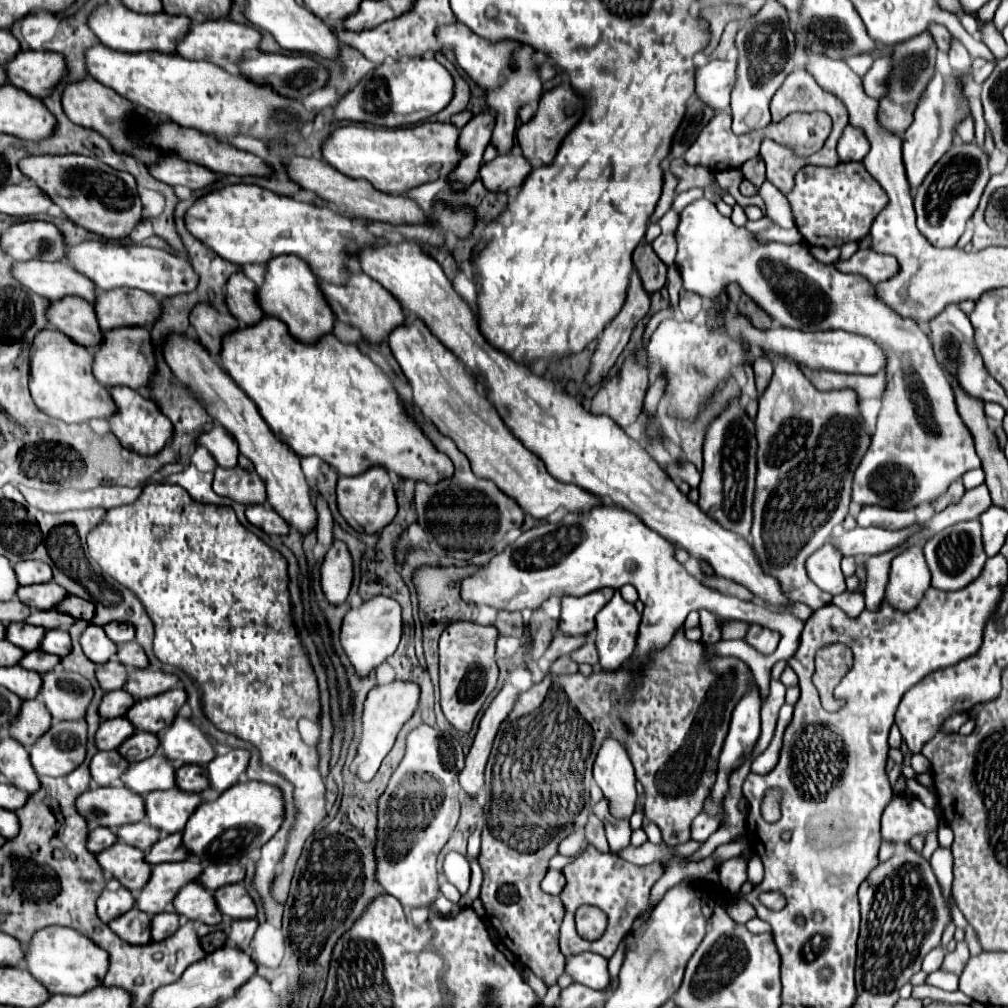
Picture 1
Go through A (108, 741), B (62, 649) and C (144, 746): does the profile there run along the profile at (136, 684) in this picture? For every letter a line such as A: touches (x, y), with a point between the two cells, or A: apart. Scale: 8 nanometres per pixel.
A: apart
B: apart
C: apart

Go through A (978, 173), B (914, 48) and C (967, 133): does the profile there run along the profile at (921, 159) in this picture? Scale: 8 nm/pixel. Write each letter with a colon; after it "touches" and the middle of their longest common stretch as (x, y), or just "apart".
A: touches (934, 164)
B: touches (918, 103)
C: touches (959, 122)

